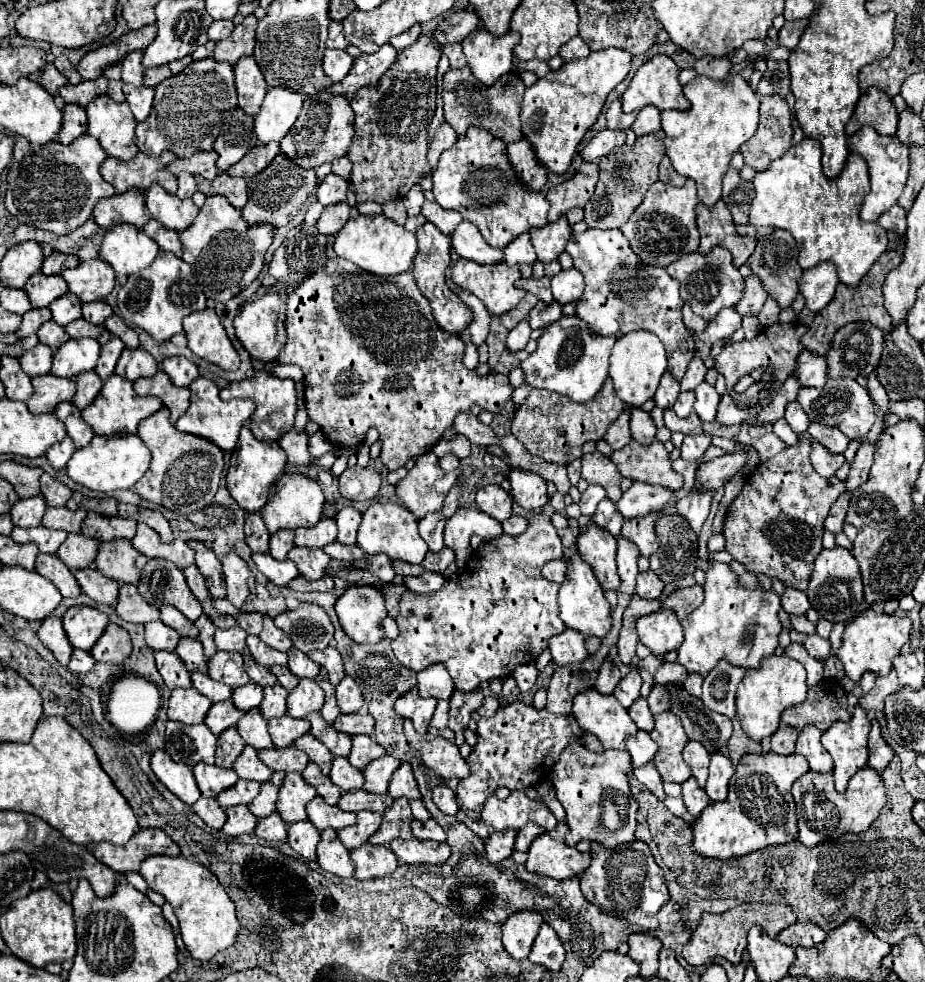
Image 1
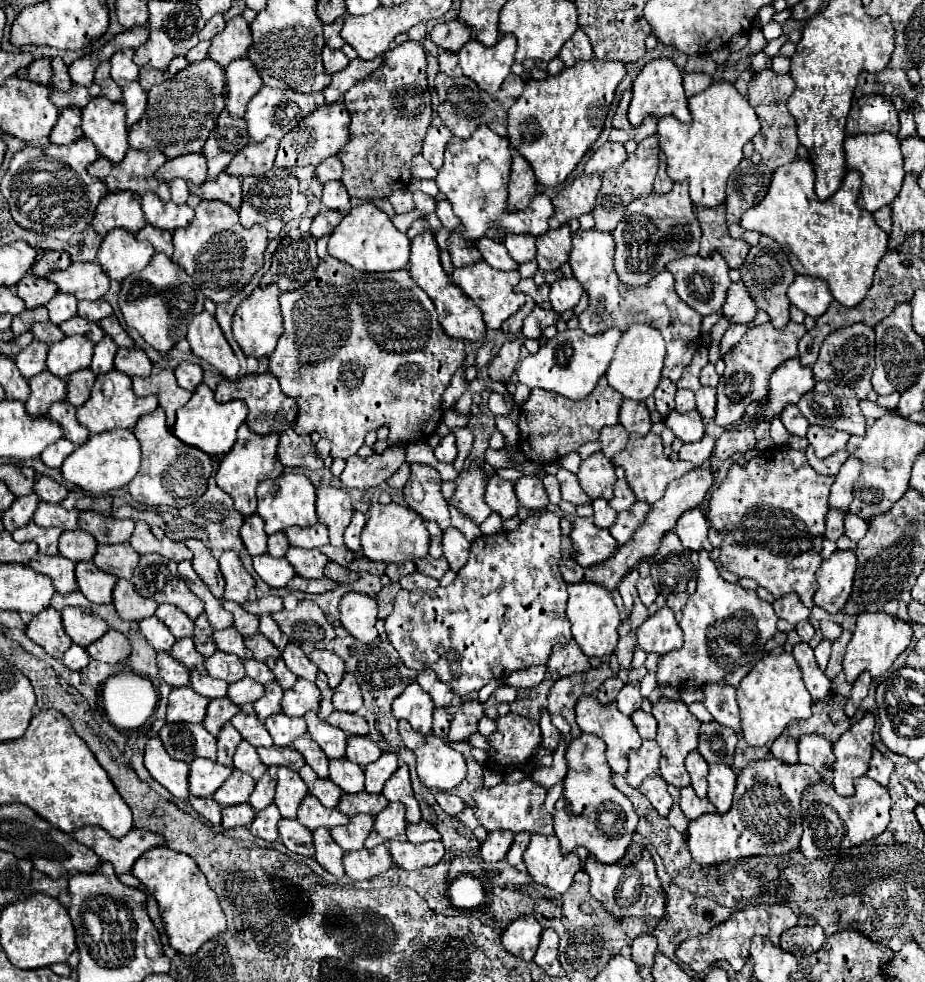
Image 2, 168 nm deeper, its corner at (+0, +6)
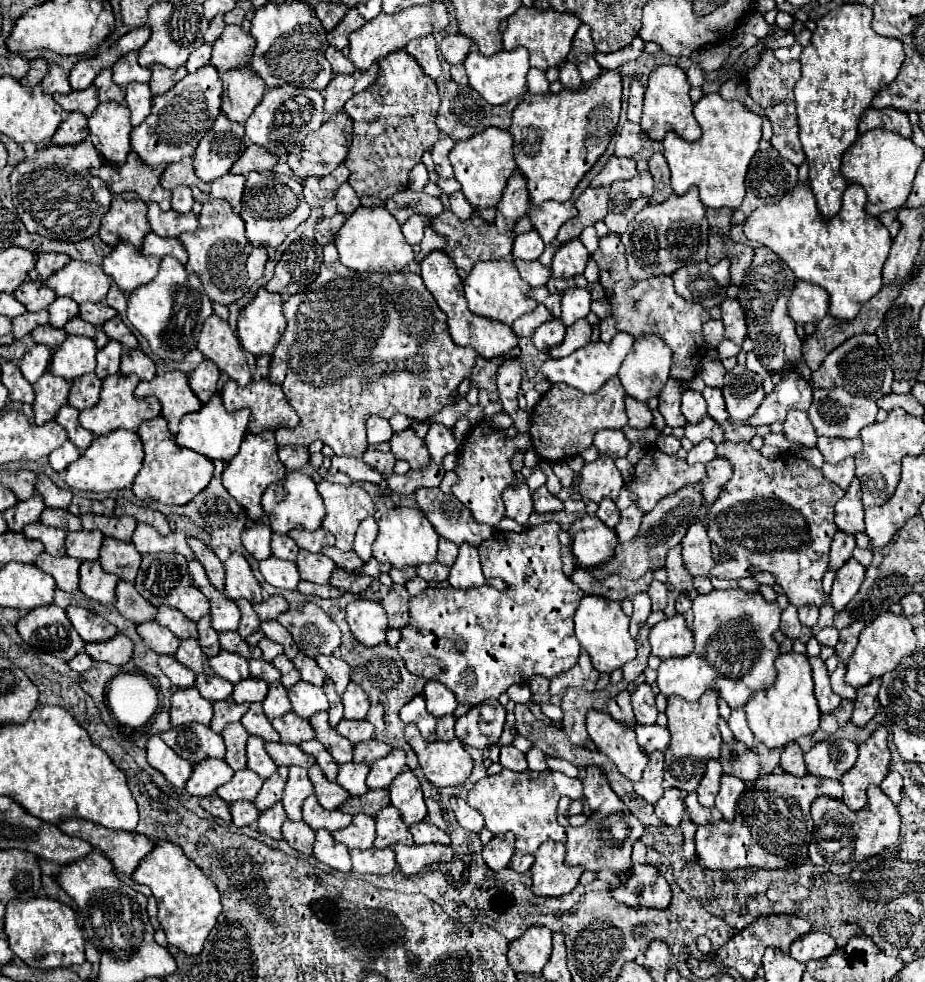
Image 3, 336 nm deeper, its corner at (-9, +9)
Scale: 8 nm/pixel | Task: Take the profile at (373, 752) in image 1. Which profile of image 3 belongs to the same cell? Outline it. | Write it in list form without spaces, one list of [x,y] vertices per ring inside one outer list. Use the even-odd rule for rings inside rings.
[[[366,740],[366,742],[358,742],[354,746],[354,762],[366,762],[366,764],[372,764],[376,762],[378,758],[384,758],[390,754],[390,746],[386,746],[384,742],[378,742],[378,740]]]

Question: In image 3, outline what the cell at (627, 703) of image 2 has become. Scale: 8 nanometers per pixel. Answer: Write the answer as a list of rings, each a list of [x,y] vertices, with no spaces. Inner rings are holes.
[[[642,682],[634,690],[634,694],[632,694],[632,710],[634,710],[634,716],[636,716],[638,724],[652,724],[652,722],[656,722],[658,708],[656,708],[650,684]]]

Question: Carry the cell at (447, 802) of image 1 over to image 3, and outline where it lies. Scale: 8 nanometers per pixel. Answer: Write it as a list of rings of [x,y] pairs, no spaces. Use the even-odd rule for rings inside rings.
[[[452,796],[450,798],[450,808],[454,810],[456,820],[464,830],[468,830],[468,832],[480,832],[482,830],[482,826],[484,826],[482,814],[478,810],[474,810],[466,800],[462,800],[458,796]]]

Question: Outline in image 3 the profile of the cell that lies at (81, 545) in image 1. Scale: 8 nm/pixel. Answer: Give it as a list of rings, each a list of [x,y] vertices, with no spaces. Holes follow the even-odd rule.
[[[98,530],[92,532],[68,532],[66,536],[66,554],[76,560],[98,560],[98,552],[102,546],[104,534],[98,534]]]

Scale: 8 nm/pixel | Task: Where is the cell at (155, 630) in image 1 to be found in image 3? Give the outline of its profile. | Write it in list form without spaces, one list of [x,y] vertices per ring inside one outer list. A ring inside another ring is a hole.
[[[156,620],[138,624],[138,634],[144,638],[146,646],[158,654],[174,654],[180,644],[180,638],[170,634],[170,630],[162,628]]]

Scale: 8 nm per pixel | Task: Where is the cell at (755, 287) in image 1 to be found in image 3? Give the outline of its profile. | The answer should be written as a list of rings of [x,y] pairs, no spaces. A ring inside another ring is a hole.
[[[726,298],[720,308],[722,308],[722,322],[726,326],[726,338],[742,346],[742,340],[746,336],[746,314],[740,302],[736,298]]]

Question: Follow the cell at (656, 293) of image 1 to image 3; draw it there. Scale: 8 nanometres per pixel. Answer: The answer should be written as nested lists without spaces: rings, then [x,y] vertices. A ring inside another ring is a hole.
[[[606,234],[600,238],[598,250],[590,256],[600,270],[600,284],[606,292],[606,300],[612,306],[612,314],[600,322],[600,340],[610,342],[614,334],[628,332],[634,338],[642,334],[658,334],[672,348],[672,370],[670,376],[682,382],[688,382],[706,352],[702,326],[710,320],[710,314],[700,304],[686,302],[680,294],[676,294],[672,276],[655,276],[648,280],[632,280],[626,272],[624,246],[620,236]]]

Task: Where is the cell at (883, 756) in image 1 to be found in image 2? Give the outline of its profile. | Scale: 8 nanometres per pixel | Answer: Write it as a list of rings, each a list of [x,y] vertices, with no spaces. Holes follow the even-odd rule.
[[[873,751],[873,759],[871,759],[871,767],[869,767],[867,777],[877,781],[879,785],[887,787],[891,773],[893,773],[893,763],[887,757],[883,757],[879,751]]]

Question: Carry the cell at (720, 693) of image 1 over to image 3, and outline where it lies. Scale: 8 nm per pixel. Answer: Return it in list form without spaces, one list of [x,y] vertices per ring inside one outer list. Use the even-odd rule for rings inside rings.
[[[732,710],[730,718],[728,718],[728,726],[730,730],[734,732],[734,736],[738,740],[742,740],[748,748],[756,748],[756,742],[754,742],[754,734],[750,732],[748,728],[748,720],[746,720],[746,712],[744,710]]]

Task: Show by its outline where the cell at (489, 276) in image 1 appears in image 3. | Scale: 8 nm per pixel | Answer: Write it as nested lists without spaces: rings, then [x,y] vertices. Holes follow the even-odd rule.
[[[510,260],[478,262],[464,280],[464,292],[466,292],[470,312],[488,316],[492,320],[500,320],[508,326],[512,326],[512,322],[522,314],[532,312],[536,308],[536,302],[528,296],[528,290],[530,290],[530,284],[522,282],[518,270],[512,266]]]

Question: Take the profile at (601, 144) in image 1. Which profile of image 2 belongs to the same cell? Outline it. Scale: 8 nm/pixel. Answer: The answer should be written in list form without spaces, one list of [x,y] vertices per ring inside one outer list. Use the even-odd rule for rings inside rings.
[[[605,143],[601,149],[597,149],[589,161],[585,163],[585,173],[605,173],[609,169],[617,169],[623,161],[627,159],[627,153],[625,153],[625,147],[621,143]]]

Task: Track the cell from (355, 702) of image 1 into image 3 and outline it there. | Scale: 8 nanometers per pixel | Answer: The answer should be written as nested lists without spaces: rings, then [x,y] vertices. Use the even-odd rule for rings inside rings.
[[[356,682],[348,684],[346,692],[342,694],[342,704],[344,704],[344,718],[348,720],[364,720],[370,708],[370,700],[366,698],[366,692]]]

